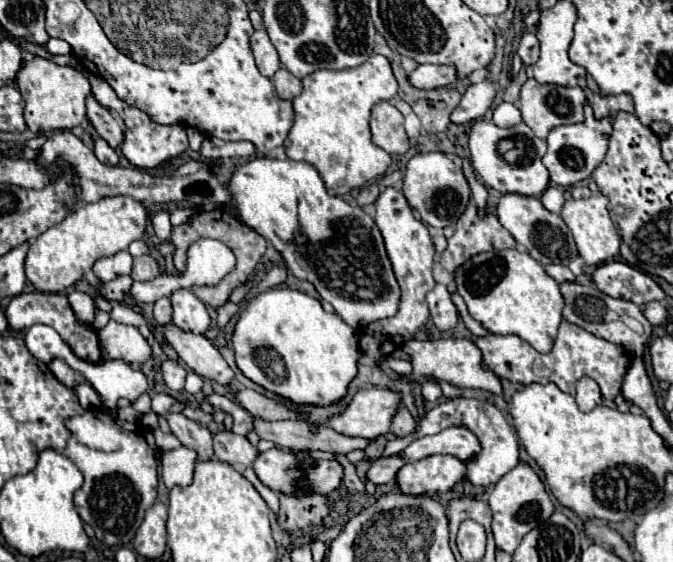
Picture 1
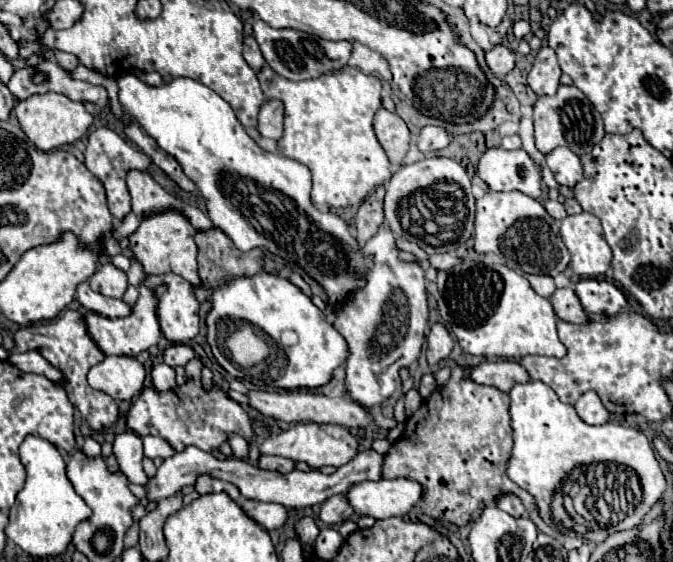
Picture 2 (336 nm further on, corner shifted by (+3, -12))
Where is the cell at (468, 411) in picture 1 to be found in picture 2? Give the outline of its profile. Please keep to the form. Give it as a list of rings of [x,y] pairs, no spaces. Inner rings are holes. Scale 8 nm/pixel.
[[[500,494],[500,496],[496,496],[496,506],[500,510],[512,514],[512,516],[524,516],[526,514],[526,510],[522,506],[522,500],[518,496],[514,496],[514,494]]]

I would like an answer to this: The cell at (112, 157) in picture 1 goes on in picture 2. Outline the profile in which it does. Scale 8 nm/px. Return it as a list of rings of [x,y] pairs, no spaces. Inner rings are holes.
[[[98,128],[90,134],[88,138],[88,146],[84,152],[84,164],[86,168],[104,184],[106,188],[106,198],[108,198],[108,208],[112,212],[114,218],[122,220],[128,212],[130,212],[130,194],[126,188],[126,172],[136,168],[136,170],[146,170],[150,166],[150,158],[144,152],[132,150],[130,144],[126,144],[116,132],[108,130],[108,128]]]

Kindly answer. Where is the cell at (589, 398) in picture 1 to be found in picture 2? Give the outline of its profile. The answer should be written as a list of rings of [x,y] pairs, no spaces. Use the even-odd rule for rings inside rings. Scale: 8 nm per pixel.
[[[592,390],[586,392],[586,394],[582,394],[582,396],[578,398],[578,402],[574,404],[574,408],[576,408],[578,416],[580,416],[586,424],[604,424],[604,422],[608,422],[608,418],[610,418],[610,414],[608,414],[608,410],[602,406],[598,394],[592,392]]]

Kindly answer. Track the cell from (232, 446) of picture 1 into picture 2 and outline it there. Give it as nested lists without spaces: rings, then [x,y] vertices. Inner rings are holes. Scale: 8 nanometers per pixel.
[[[260,456],[258,466],[264,468],[264,470],[278,470],[278,472],[284,472],[284,474],[294,470],[294,462],[288,460],[288,458],[282,458],[282,456]]]

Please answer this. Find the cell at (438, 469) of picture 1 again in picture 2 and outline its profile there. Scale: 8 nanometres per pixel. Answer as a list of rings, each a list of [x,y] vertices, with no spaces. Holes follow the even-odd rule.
[[[412,478],[360,482],[348,490],[348,500],[362,516],[392,518],[404,516],[424,494],[422,484]]]

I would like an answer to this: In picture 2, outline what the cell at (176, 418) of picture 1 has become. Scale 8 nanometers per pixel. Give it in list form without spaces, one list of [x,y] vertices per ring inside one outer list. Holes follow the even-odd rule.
[[[200,474],[200,476],[196,478],[194,488],[196,488],[198,494],[208,494],[208,492],[226,492],[226,494],[230,494],[232,500],[238,500],[238,498],[240,498],[240,492],[238,492],[238,488],[236,488],[234,484],[224,482],[224,480],[218,480],[218,478],[212,478],[212,476],[208,476],[208,474]]]

